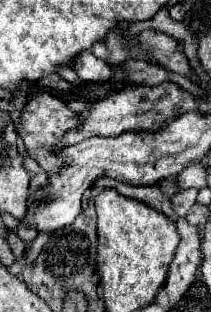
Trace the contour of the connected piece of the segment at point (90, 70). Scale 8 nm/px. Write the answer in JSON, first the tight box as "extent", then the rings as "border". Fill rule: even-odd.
{"extent":[70,51,112,83],"border":[[[82,51],[78,57],[74,57],[70,67],[78,73],[78,77],[82,81],[98,83],[98,81],[110,81],[112,79],[110,65],[102,59],[98,59],[96,55],[92,55],[90,51]]]}

